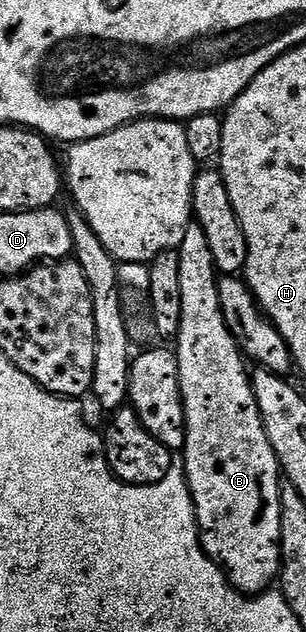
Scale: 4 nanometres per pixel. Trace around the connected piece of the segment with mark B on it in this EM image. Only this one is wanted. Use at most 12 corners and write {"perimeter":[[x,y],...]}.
{"perimeter":[[187,226],[173,352],[199,542],[238,593],[281,568],[281,470]]}

